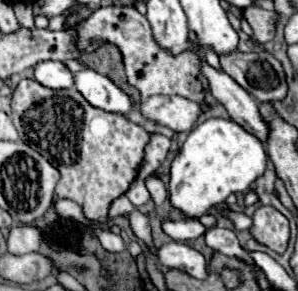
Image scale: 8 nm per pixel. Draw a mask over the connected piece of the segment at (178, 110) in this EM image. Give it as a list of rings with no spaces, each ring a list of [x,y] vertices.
[[[153,95],[145,101],[141,101],[139,105],[139,111],[161,123],[161,125],[167,125],[171,127],[173,131],[191,131],[197,117],[205,111],[209,111],[211,105],[207,103],[197,103],[197,101],[187,101],[185,97],[179,97],[179,95]]]

